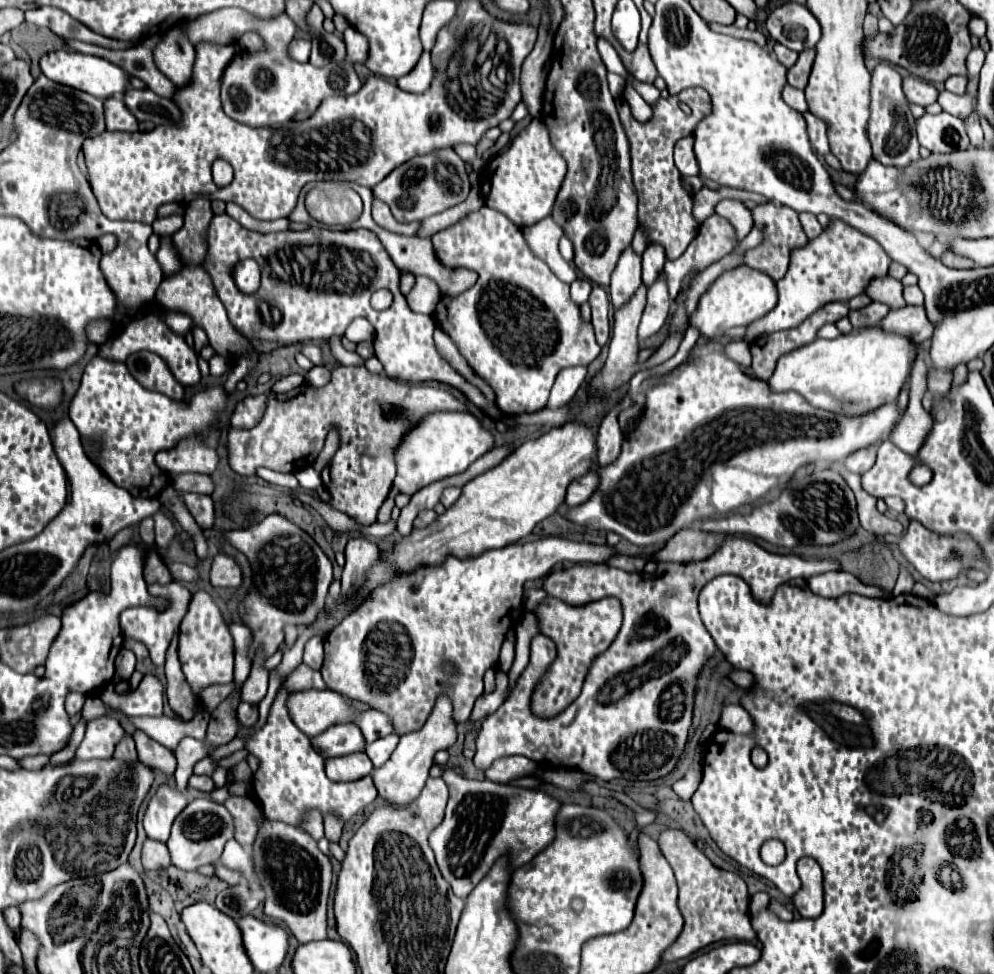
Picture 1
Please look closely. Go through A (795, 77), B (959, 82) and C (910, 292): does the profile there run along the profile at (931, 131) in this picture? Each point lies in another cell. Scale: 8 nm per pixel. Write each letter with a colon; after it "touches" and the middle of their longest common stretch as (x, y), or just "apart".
A: apart
B: apart
C: apart

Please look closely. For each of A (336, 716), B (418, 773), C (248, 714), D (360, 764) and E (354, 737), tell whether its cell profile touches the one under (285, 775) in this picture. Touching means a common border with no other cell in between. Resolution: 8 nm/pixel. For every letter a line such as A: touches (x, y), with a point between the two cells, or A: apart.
A: touches (293, 720)
B: touches (375, 786)
C: touches (243, 724)
D: touches (341, 782)
E: touches (315, 749)

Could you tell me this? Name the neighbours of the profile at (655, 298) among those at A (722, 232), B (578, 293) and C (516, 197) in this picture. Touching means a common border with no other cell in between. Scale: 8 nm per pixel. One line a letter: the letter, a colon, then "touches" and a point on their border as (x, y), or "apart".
A: touches (666, 284)
B: apart
C: apart

